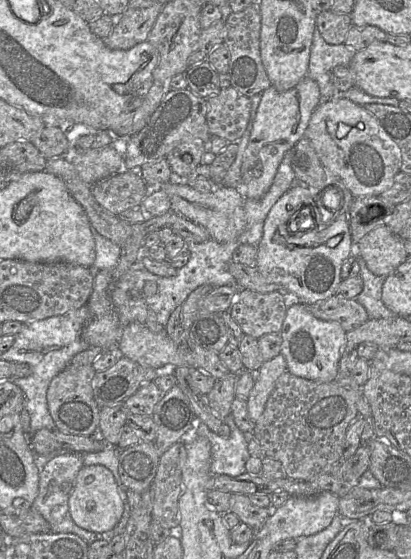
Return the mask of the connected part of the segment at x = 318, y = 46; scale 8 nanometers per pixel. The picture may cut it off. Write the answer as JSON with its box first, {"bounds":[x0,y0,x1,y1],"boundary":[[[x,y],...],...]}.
{"bounds":[307,25,356,102],"boundary":[[[315,25],[307,76],[318,84],[321,102],[340,95],[331,81],[330,72],[338,65],[349,66],[356,52],[344,44],[328,44]]]}

